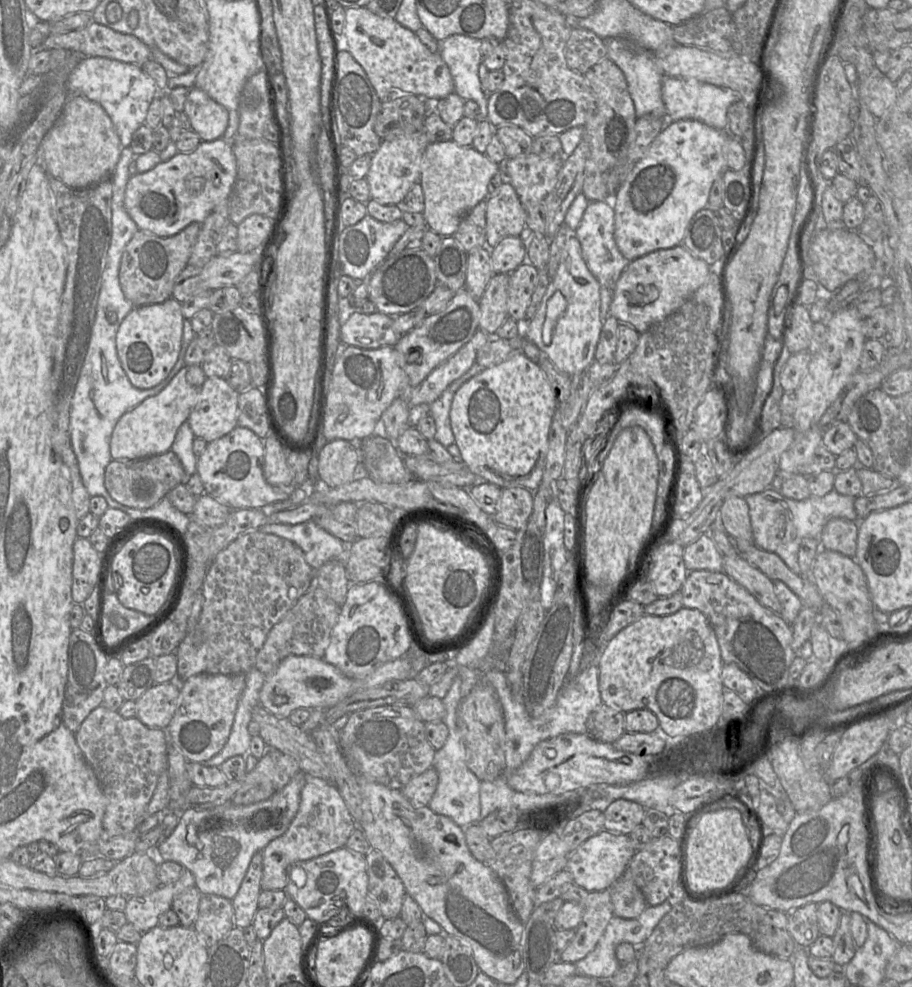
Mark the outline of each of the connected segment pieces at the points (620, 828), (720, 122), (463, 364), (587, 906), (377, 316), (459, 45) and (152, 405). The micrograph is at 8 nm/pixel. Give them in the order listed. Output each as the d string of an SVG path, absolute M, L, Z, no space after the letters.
M617 799L610 803L603 813L605 830L629 835L642 824L645 808L630 800Z
M663 76L662 78L661 95L666 108L668 121L692 119L720 131L727 131L728 107L742 99L737 91L728 88L721 88L695 79L670 76Z
M478 329L473 337L454 355L436 367L418 386L405 395L409 406L431 404L455 380L463 376L475 363L478 351L489 341L490 335Z
M571 884L560 897L583 907L583 916L575 929L575 936L569 945L559 953L559 960L575 963L586 957L597 945L610 919L614 916L613 904L609 890L586 891Z
M378 311L372 314L354 312L341 325L340 341L345 346L361 349L394 347L402 335L394 331L393 322L393 316Z
M454 34L440 42L439 53L454 81L455 92L464 100L473 100L479 106L479 117L487 119L488 94L479 79L479 67L484 57L481 40Z
M184 365L159 394L145 399L127 411L116 424L110 441L113 460L137 460L160 455L171 450L180 426L188 421L206 380L201 365Z

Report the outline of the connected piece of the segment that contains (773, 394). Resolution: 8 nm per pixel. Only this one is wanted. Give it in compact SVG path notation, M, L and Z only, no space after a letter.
M783 346L781 354L773 369L773 386L763 405L761 413L761 429L764 436L767 436L773 430L780 428L782 416L780 411L780 400L784 393L780 383L780 372L790 355L786 346Z

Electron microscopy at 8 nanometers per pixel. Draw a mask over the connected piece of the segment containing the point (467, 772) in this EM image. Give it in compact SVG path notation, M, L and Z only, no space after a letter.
M457 675L442 699L445 707L444 724L449 735L444 746L435 751L432 767L438 773L437 789L430 800L428 807L436 814L444 815L452 819L458 826L465 828L471 824L479 823L480 817L480 783L477 776L466 764L465 745L462 732L456 722L456 710L461 701L461 678Z

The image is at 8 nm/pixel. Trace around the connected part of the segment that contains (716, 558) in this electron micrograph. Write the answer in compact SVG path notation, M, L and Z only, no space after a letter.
M703 534L695 542L687 545L684 548L683 559L688 572L695 570L723 572L723 555L709 534Z

